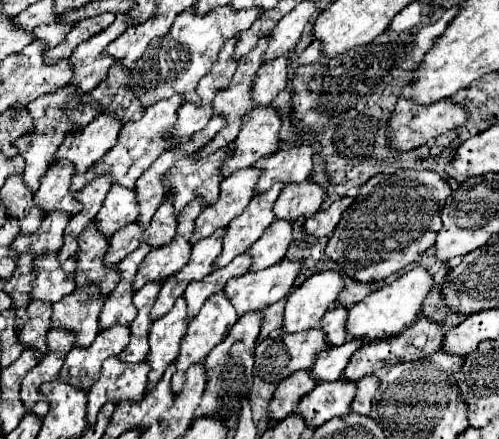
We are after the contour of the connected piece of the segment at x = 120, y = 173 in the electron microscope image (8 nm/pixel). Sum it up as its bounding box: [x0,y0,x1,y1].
[73,94,185,190]

